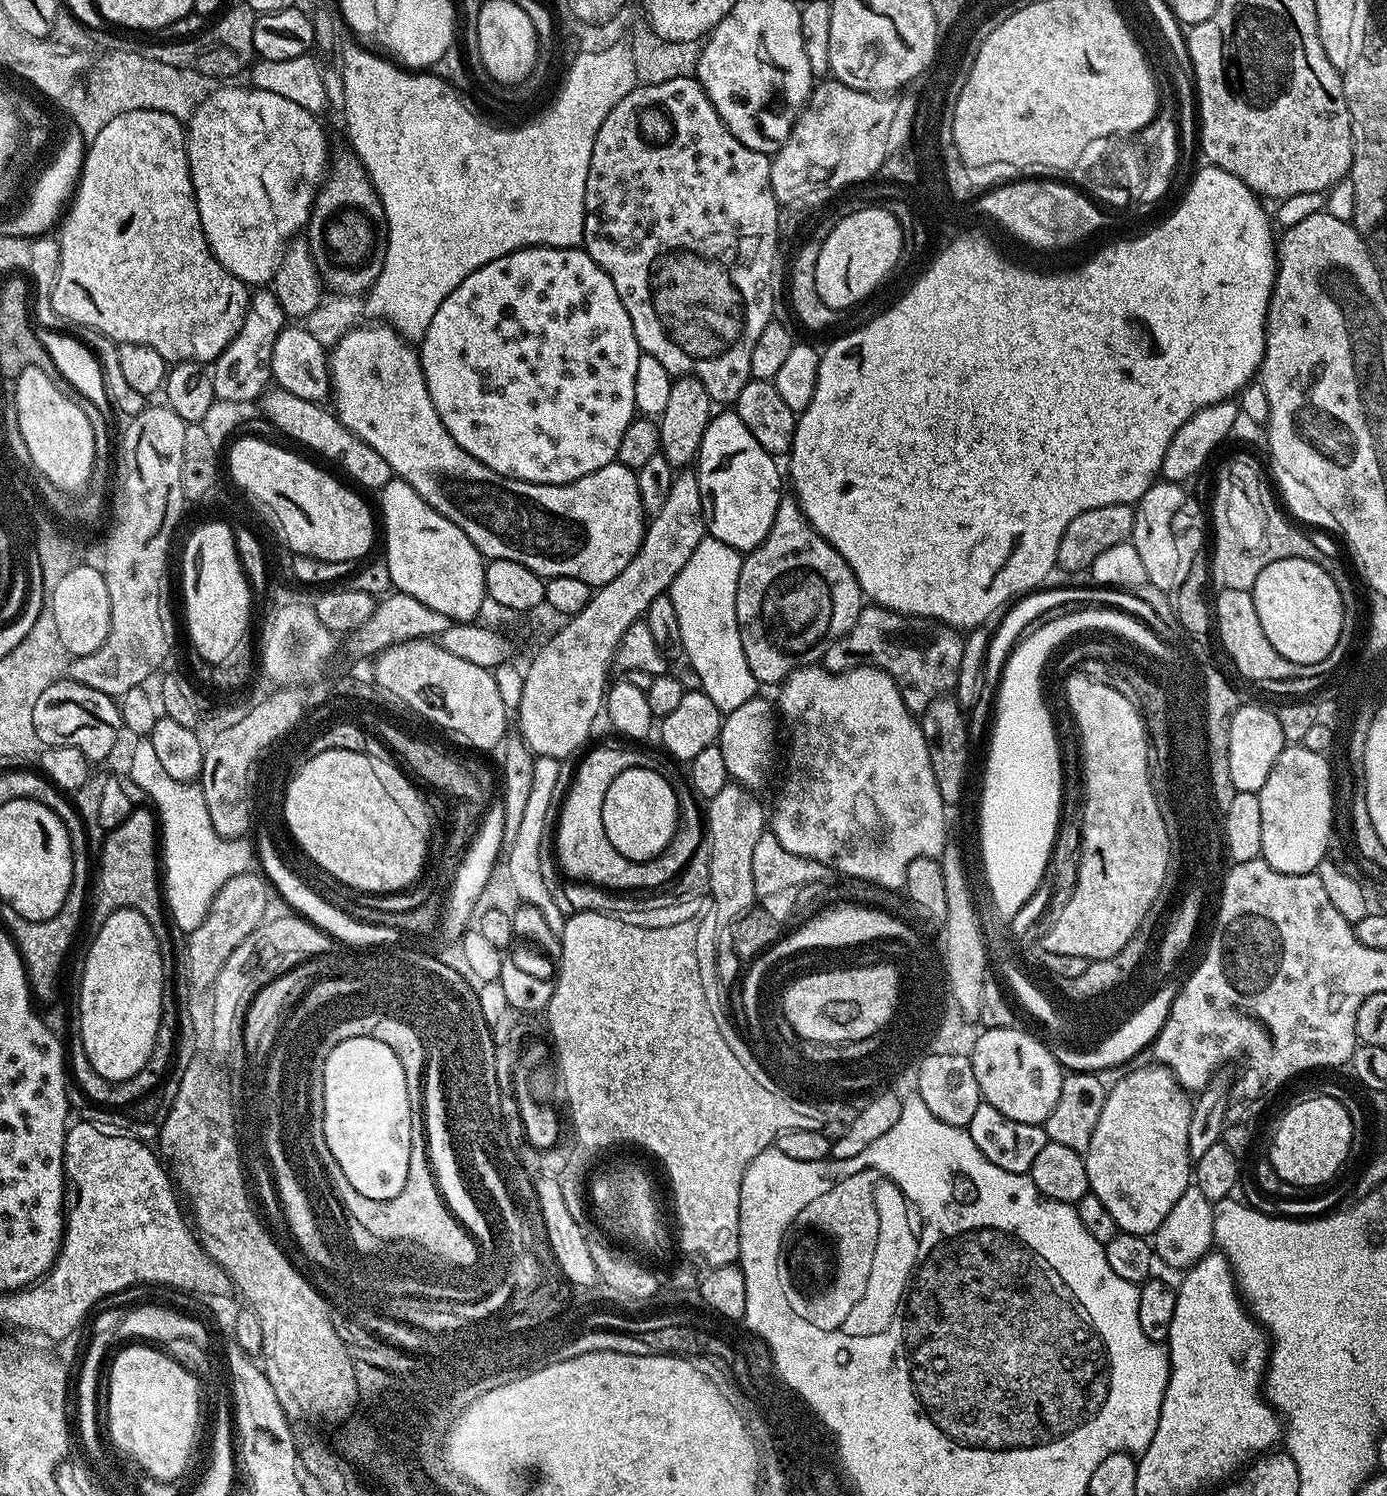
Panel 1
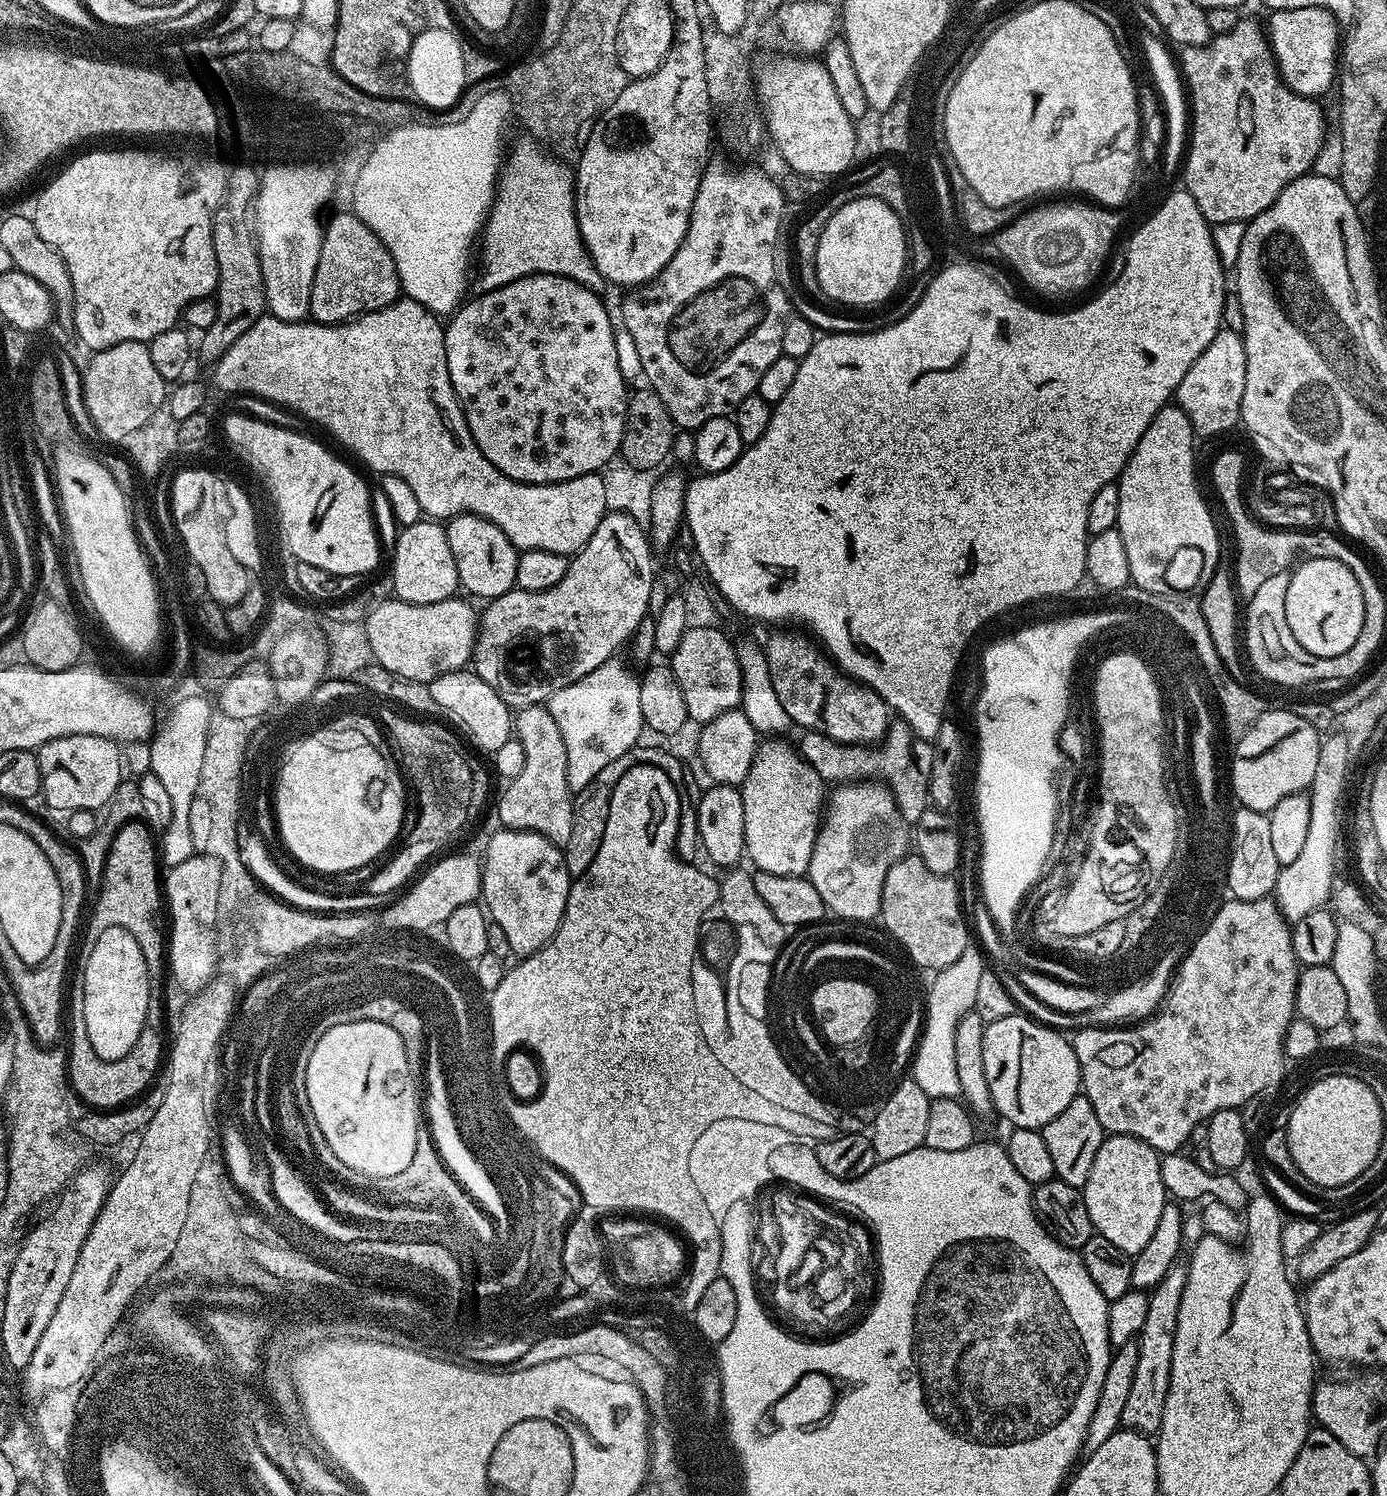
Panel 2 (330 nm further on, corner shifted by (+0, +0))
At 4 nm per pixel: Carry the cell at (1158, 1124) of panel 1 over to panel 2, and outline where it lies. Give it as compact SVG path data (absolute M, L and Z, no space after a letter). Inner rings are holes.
M1109 1135L1098 1146L1094 1166L1090 1166L1090 1178L1086 1178L1082 1189L1093 1229L1133 1258L1150 1242L1166 1203L1161 1159L1161 1153L1138 1138Z

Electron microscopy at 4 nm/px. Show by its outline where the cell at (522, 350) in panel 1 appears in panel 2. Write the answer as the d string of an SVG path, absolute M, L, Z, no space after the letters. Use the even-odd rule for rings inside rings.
M554 274L518 278L498 290L480 292L477 297L477 300L469 299L467 303L457 308L451 319L447 321L444 341L450 382L454 386L456 397L460 400L460 408L464 411L470 434L482 450L484 457L498 470L502 470L502 474L521 480L523 484L561 484L563 480L578 478L591 472L599 473L604 465L618 456L620 451L630 395L630 388L624 385L624 372L620 369L616 332L612 329L612 320L608 317L607 306L600 301L603 299L586 286L570 278L562 278Z

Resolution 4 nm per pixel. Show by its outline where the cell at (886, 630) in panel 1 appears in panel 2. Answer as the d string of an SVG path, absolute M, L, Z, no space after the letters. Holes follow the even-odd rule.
M893 719L879 746L839 744L830 737L823 736L821 732L805 731L801 736L804 737L801 738L800 744L798 743L800 755L806 763L814 766L821 780L829 785L839 786L875 778L888 785L902 818L909 822L920 819L923 812L930 808L928 783L933 767L933 745L927 740L918 738L918 734L910 730L905 720Z

